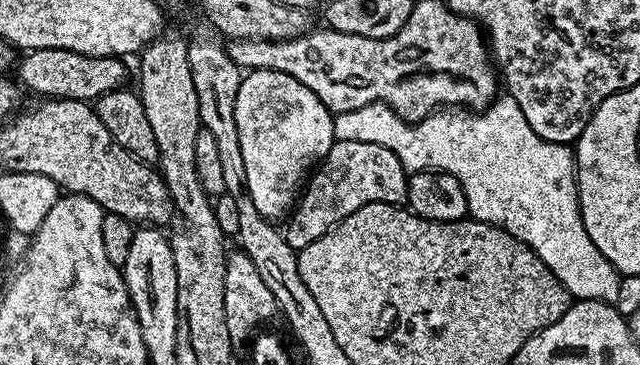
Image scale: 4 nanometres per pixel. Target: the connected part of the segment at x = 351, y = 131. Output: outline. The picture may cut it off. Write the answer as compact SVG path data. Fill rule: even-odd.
M498 95L488 108L478 111L476 115L469 110L438 110L416 122L400 120L385 104L368 104L355 110L336 113L333 117L333 139L343 142L375 142L375 146L387 146L387 150L399 158L409 174L436 170L459 178L467 198L469 216L497 228L505 228L512 236L519 238L519 242L535 250L547 270L559 278L574 301L598 300L611 305L615 302L622 275L615 265L603 258L603 254L599 254L599 246L591 242L591 234L587 234L587 226L583 226L577 197L574 149L568 144L556 144L539 138L539 134L527 126L523 110L519 110L509 95Z

